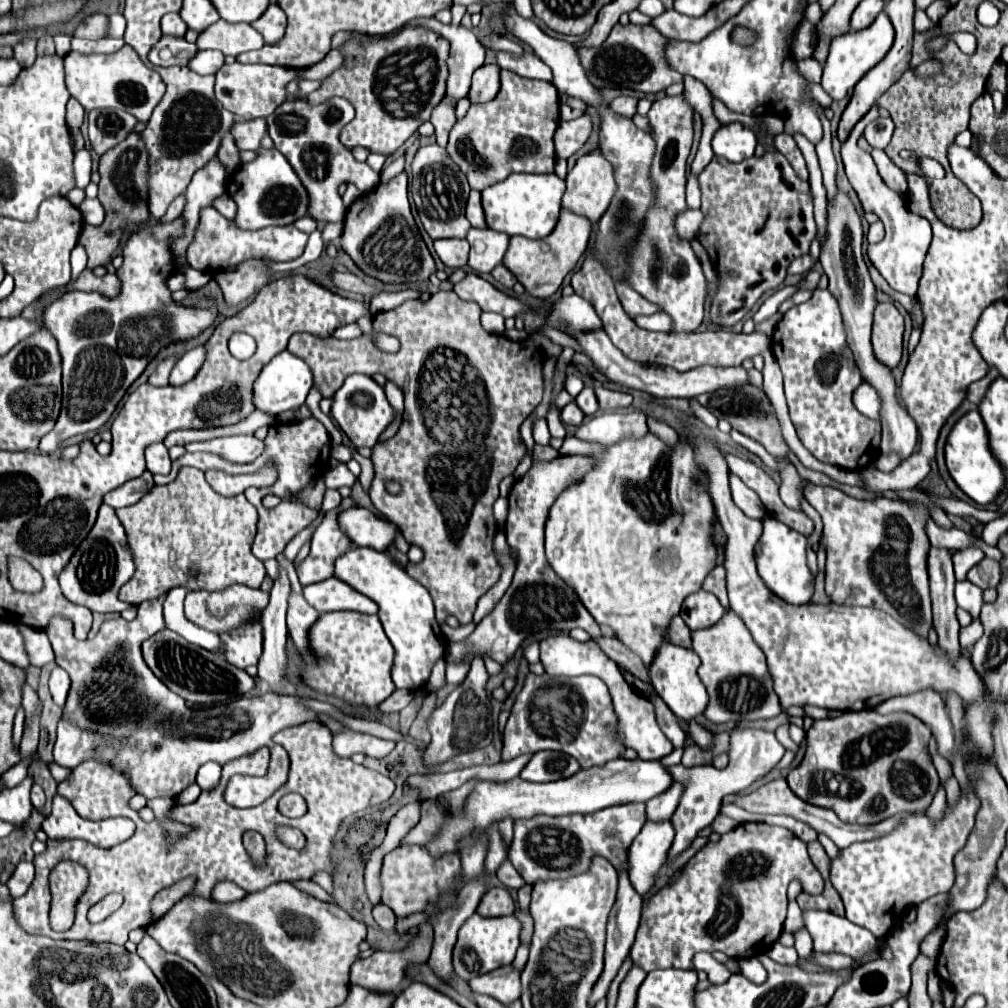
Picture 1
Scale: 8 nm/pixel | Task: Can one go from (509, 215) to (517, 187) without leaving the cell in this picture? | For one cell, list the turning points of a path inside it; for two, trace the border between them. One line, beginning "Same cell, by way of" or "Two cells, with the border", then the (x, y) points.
Same cell, by way of (513, 201)

